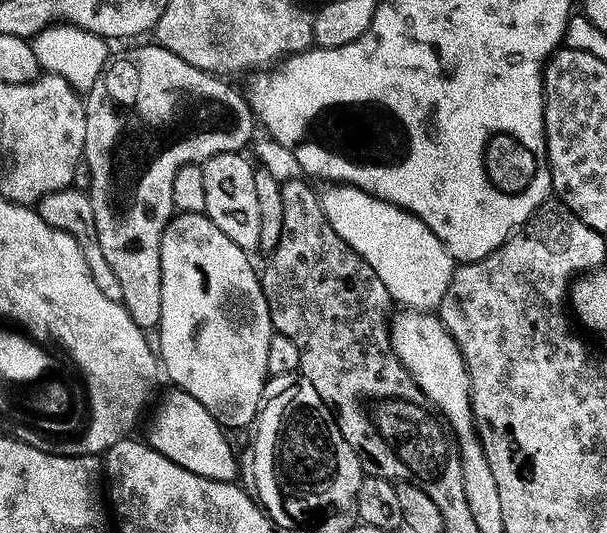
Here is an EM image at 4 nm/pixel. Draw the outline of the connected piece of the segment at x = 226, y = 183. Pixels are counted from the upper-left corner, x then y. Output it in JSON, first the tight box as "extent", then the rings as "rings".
{"extent":[204,152,260,254],"rings":[[[225,152],[204,161],[204,215],[213,224],[220,226],[222,233],[232,238],[236,246],[250,254],[258,248],[260,242],[260,206],[256,203],[255,165],[244,157],[237,152]]]}

